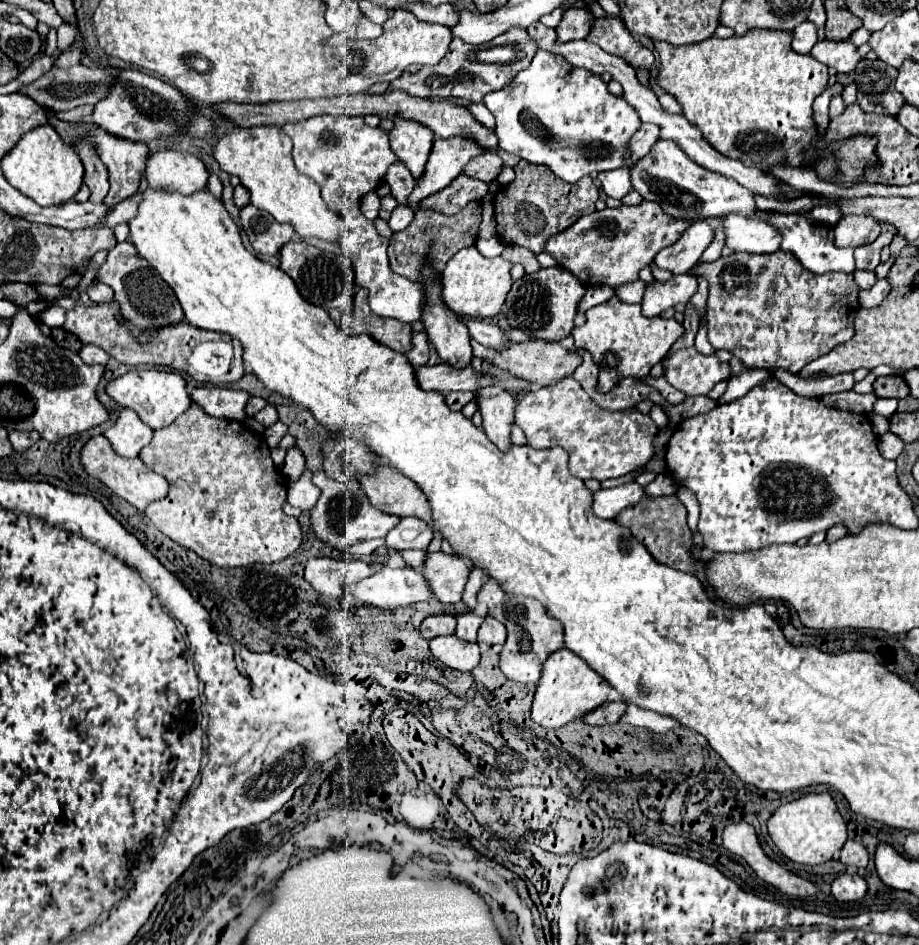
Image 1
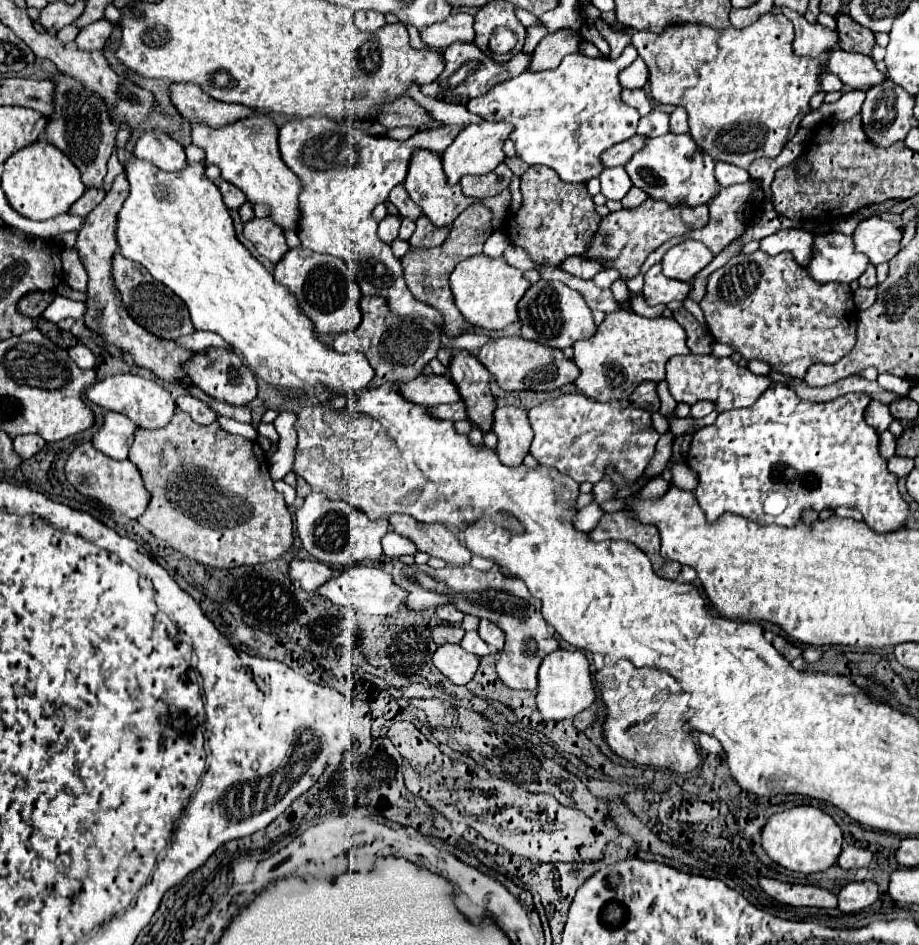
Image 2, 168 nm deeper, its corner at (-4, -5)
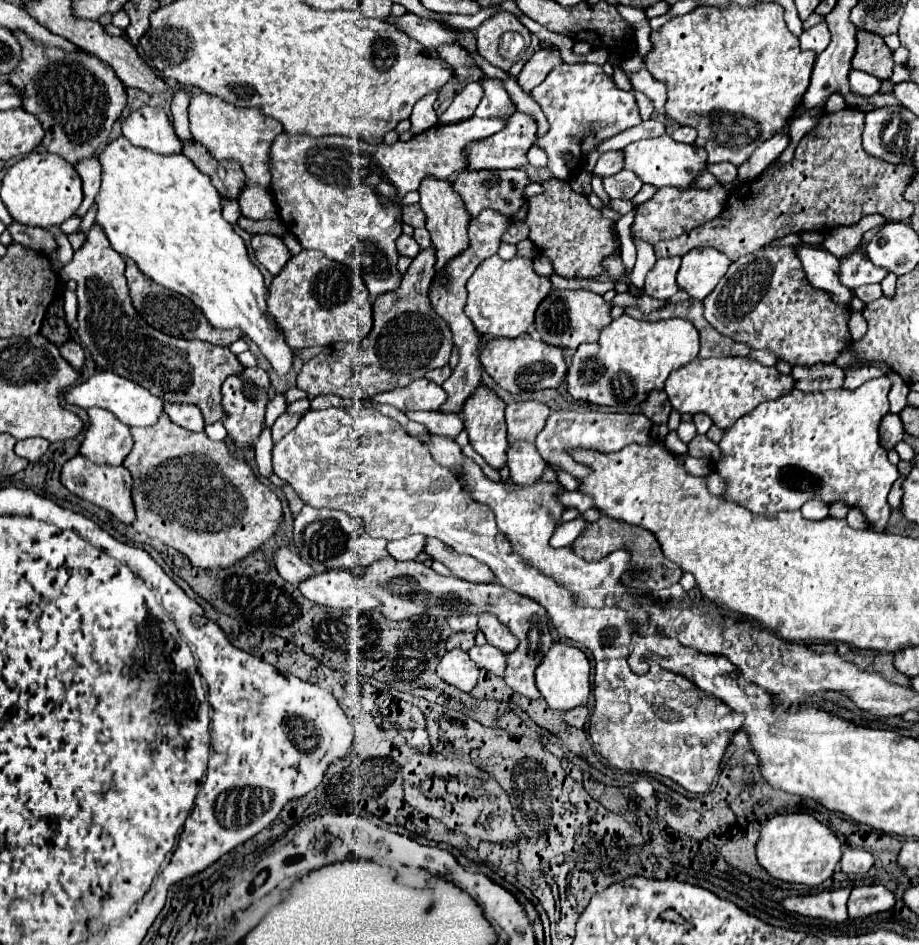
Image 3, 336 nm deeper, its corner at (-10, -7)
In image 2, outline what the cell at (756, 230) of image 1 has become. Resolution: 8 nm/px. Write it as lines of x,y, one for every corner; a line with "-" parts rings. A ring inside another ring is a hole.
780,230
760,242
760,250
772,256
784,250
792,252
794,260
804,268
812,260
812,248
814,248
814,234
806,230

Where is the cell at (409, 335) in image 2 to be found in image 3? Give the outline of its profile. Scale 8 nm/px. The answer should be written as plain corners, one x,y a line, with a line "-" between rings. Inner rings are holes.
434,248
420,250
404,274
402,286
394,292
382,294
374,300
374,326
370,334
356,342
336,342
302,366
298,374
298,388
310,398
320,394
336,394
344,400
372,398
380,392
408,386
422,378
428,370
448,364
452,350
452,332
448,324
430,308
428,288
434,278
436,252
-
352,370
358,370
354,376

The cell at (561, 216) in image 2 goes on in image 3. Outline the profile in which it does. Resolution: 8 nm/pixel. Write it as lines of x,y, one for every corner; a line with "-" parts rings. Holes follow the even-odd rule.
550,178
542,182
542,188
542,194
528,198
528,240
534,242
534,246
554,264
556,274
566,278
598,276
602,272
602,258
616,250
612,220
602,218
600,210
590,206
588,198
580,192
574,192
568,182

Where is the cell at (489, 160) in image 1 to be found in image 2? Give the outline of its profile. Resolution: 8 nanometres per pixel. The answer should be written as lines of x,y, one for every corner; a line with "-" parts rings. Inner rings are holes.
500,164
490,174
464,176
460,180
460,186
462,186
464,196
482,200
482,198
490,198
490,196
500,194
504,188
508,188
510,180
512,180
512,170
506,164

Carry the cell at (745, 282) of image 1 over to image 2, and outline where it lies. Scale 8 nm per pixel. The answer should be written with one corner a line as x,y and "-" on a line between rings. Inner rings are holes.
762,250
752,254
738,254
728,260
720,270
708,278
706,296
700,302
706,324
716,342
730,344
742,358
770,362
776,372
792,378
804,378
812,364
830,364
840,360
856,342
856,306
852,300
852,290
848,284
820,284
804,268
796,264
792,254
782,252
778,256
768,256

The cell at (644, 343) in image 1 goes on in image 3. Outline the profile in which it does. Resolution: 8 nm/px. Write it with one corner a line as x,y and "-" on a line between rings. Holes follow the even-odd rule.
630,316
612,320
602,332
598,346
582,344
568,368
568,392
576,400
602,404
618,410
636,410
652,390
662,390
672,370
698,356
698,330
680,318
640,322

